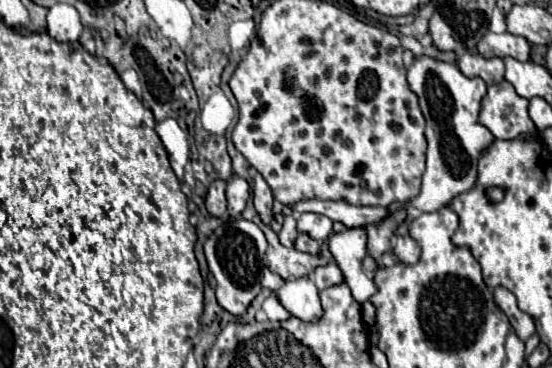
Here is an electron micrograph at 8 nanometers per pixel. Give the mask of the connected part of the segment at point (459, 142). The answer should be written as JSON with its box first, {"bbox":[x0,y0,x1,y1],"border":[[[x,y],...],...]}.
{"bbox":[407,57,493,211],"border":[[[419,57],[413,61],[413,65],[407,69],[407,81],[411,91],[419,97],[419,107],[425,117],[425,139],[427,139],[427,169],[423,173],[423,183],[421,183],[421,193],[413,199],[415,209],[419,211],[437,211],[453,201],[453,197],[467,193],[475,187],[477,183],[477,159],[491,147],[493,143],[493,133],[479,123],[479,111],[481,111],[481,99],[487,93],[485,81],[479,77],[467,79],[457,65],[453,63],[443,63],[431,57]]]}

